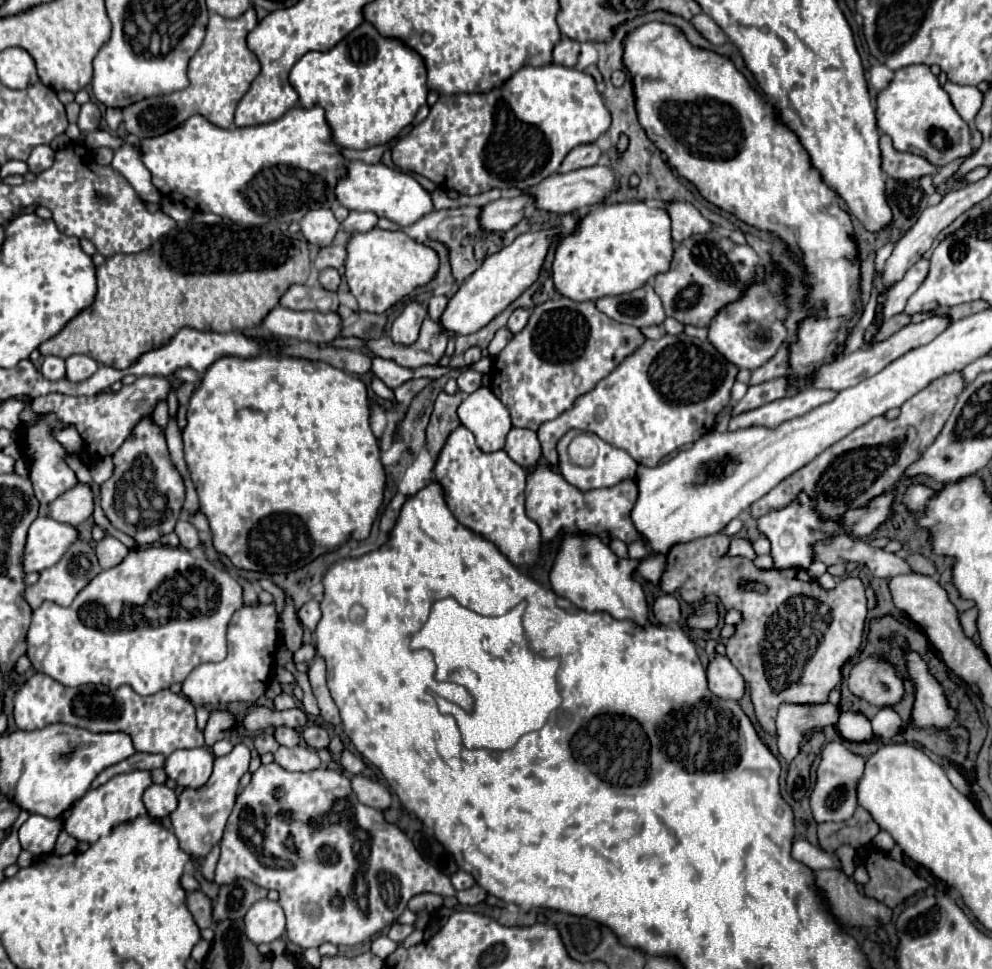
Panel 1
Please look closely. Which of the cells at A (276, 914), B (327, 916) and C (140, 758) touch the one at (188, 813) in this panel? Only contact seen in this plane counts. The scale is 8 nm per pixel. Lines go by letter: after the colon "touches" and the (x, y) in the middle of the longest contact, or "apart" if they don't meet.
A: apart
B: touches (228, 818)
C: apart

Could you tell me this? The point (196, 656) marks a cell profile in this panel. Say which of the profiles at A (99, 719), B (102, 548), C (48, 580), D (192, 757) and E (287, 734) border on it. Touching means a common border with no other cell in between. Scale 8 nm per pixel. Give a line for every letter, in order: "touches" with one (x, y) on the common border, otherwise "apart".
A: touches (101, 684)
B: touches (117, 563)
C: touches (72, 600)
D: apart
E: apart

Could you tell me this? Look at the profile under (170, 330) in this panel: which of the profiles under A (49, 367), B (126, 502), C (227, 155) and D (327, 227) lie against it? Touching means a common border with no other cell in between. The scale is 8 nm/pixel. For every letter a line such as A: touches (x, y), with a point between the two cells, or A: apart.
A: touches (55, 355)
B: apart
C: touches (236, 222)
D: touches (305, 240)

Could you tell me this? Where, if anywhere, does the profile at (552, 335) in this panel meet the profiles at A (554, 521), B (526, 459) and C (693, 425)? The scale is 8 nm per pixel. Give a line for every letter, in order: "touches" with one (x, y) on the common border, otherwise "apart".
A: apart
B: touches (525, 428)
C: touches (591, 389)

